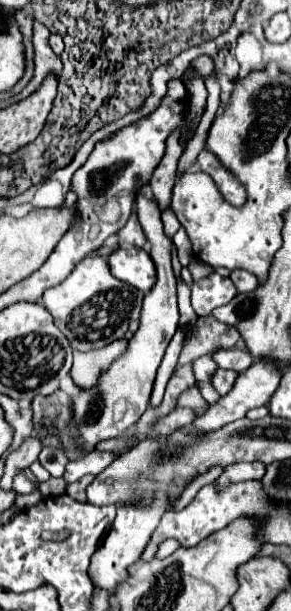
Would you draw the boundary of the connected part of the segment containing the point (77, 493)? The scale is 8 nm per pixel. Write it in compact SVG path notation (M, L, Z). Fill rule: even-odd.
M89 475L89 477L81 477L77 483L71 483L71 485L67 487L67 495L73 497L75 501L87 503L87 499L85 499L85 487L89 485L89 481L93 481L93 475Z

